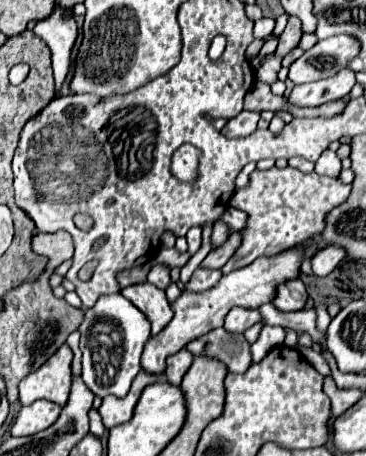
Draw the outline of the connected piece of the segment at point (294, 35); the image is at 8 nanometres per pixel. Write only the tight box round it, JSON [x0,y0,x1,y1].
[276,16,300,54]

